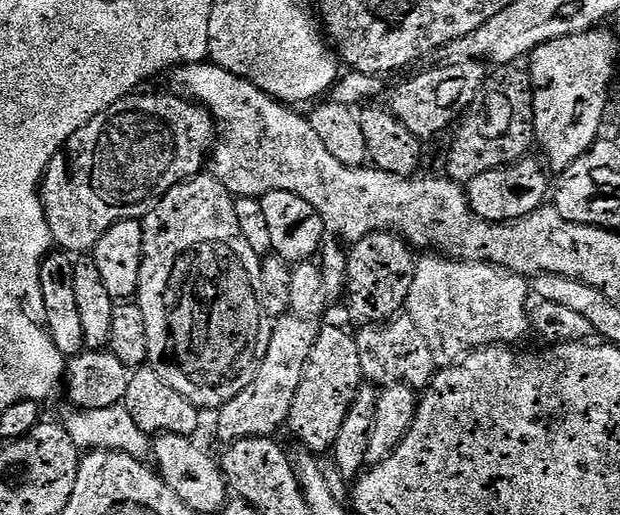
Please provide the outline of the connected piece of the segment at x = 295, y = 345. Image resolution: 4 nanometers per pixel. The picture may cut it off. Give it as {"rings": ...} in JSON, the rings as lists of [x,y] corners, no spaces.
{"rings":[[[288,314],[272,324],[273,332],[268,332],[263,347],[261,364],[255,373],[255,381],[239,393],[227,405],[216,412],[217,435],[221,439],[263,439],[276,436],[277,427],[285,427],[289,422],[291,405],[295,405],[295,395],[299,393],[311,349],[317,340],[318,324],[313,319],[303,319],[299,315]]]}

